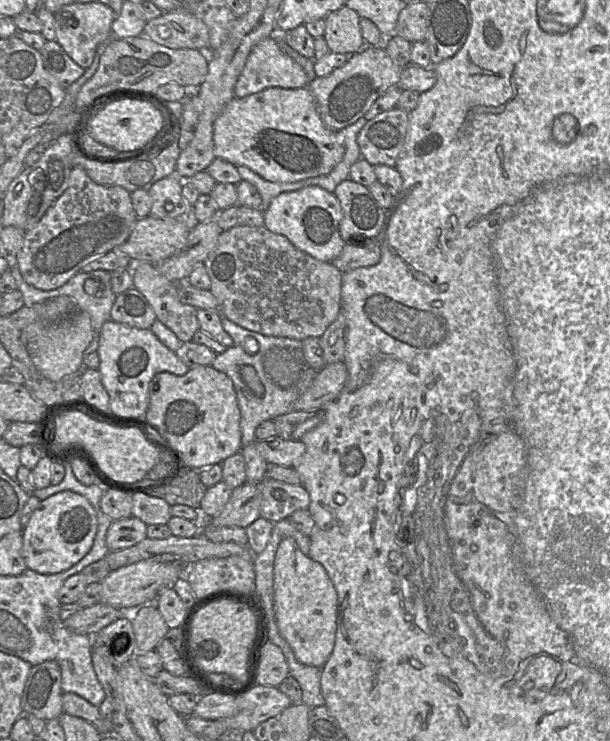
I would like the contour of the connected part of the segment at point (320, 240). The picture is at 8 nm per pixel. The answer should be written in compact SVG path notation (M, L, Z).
M318 186L283 192L274 197L263 212L264 226L273 233L285 236L296 248L322 262L332 262L345 245L340 235L343 212L334 193Z

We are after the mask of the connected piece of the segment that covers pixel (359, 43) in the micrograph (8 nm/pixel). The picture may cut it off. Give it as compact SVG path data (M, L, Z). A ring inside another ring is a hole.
M344 5L328 13L324 22L323 37L330 52L352 55L366 46L361 34L360 17L354 10Z

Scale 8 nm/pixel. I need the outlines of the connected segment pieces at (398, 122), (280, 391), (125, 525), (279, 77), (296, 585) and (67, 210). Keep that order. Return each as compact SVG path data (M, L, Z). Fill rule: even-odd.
M394 107L368 120L357 142L361 159L372 166L395 167L402 153L409 122L409 112Z
M222 317L221 324L232 337L233 345L223 353L217 354L211 366L226 374L233 382L241 413L240 430L243 448L256 441L255 431L262 422L292 412L294 403L312 385L317 371L306 362L301 340L262 335L245 329L226 317ZM248 337L256 339L259 344L259 350L255 354L250 354L244 349ZM243 365L251 365L256 370L265 388L263 397L256 396L242 380L240 369Z
M134 516L112 521L106 532L108 551L134 546L147 538L146 528L147 525Z
M272 36L263 39L251 50L235 84L234 97L243 98L269 87L305 88L308 85L304 69L280 49L276 37Z
M291 537L283 538L276 550L273 591L280 634L299 662L322 669L335 644L338 595L324 566L304 554Z
M73 166L67 189L39 222L24 232L23 244L16 254L23 279L37 289L56 289L85 264L123 243L138 219L130 193L121 186L97 184L83 168Z

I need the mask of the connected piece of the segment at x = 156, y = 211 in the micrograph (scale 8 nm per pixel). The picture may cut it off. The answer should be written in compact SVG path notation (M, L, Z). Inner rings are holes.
M177 175L164 177L152 184L148 193L152 199L150 215L158 218L178 218L181 214L189 211L192 207L182 196L182 181ZM171 202L174 209L169 212L165 204Z

